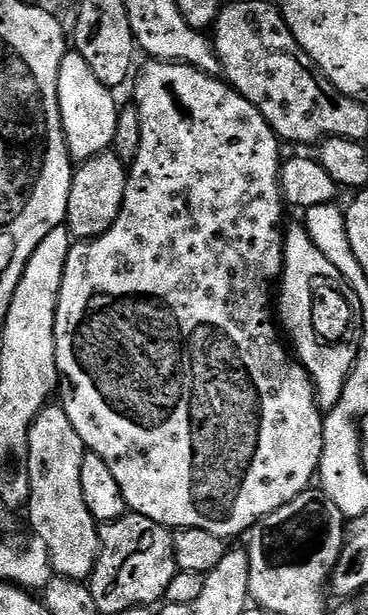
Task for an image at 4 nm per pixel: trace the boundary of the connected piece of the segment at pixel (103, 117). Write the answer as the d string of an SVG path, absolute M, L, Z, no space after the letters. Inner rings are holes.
M67 52L64 60L60 60L58 77L60 116L68 152L75 163L86 162L92 156L103 154L113 147L120 106L119 103L114 103L114 98L110 94L113 94L111 87L96 80L96 75L92 72L92 68L88 68L84 56L80 56L77 52Z

